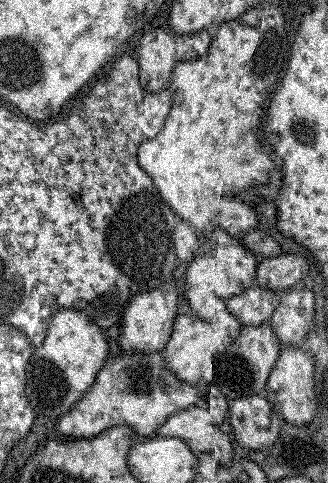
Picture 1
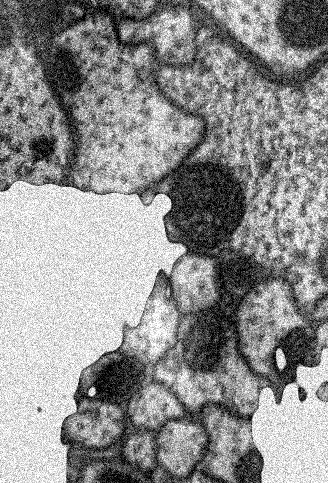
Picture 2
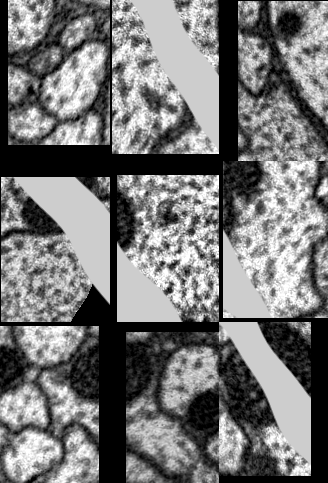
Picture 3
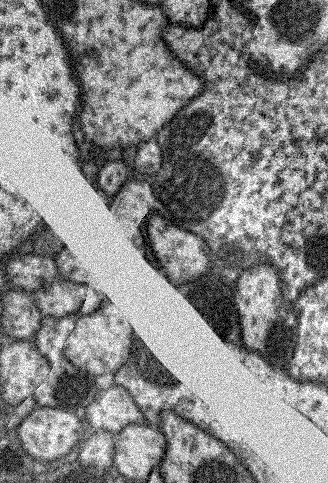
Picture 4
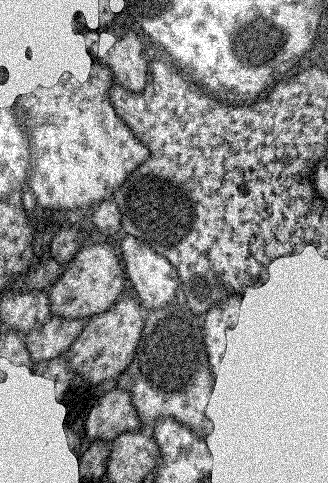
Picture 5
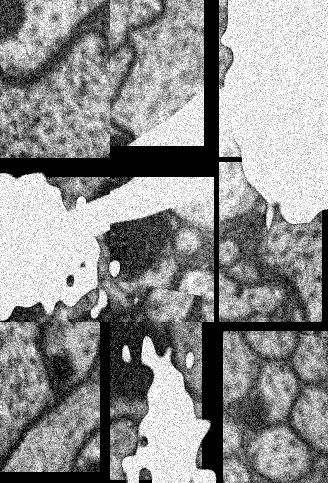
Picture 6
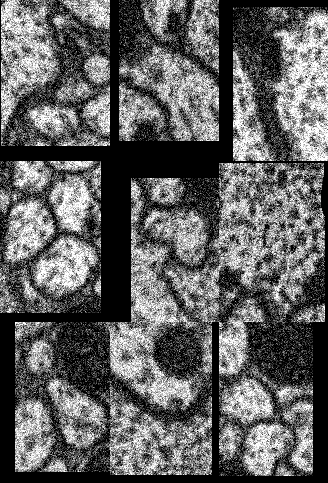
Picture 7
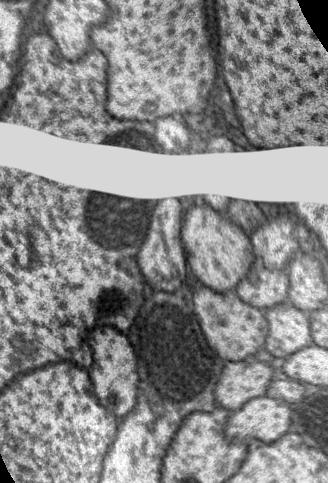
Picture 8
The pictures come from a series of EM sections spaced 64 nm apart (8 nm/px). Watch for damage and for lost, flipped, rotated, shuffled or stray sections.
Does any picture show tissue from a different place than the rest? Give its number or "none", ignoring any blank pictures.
none

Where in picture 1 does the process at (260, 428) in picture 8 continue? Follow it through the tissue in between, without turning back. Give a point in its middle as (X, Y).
(165, 465)

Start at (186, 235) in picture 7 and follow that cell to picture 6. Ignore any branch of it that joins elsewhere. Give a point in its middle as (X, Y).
(119, 11)

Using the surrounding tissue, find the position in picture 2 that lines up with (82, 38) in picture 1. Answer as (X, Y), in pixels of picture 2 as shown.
(244, 1)

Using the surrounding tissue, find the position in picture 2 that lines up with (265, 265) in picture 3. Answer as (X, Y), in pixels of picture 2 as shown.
(118, 122)

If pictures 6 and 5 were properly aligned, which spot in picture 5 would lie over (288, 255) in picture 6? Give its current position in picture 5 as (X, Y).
(1, 264)

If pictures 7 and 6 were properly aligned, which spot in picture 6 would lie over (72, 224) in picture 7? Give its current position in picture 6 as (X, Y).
(274, 414)

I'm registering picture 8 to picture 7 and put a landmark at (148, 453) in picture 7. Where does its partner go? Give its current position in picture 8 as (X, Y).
(23, 187)

